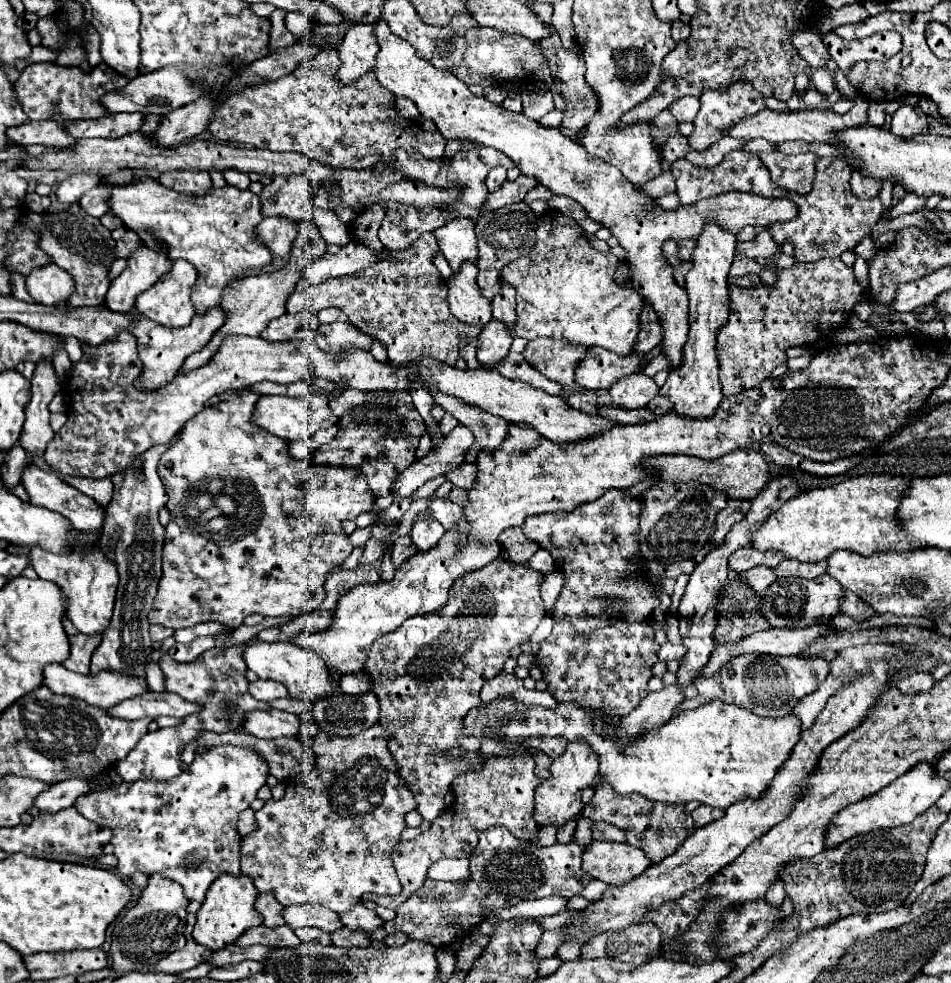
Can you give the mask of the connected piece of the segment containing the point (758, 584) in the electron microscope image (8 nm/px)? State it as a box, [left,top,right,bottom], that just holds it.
[739,566,777,594]

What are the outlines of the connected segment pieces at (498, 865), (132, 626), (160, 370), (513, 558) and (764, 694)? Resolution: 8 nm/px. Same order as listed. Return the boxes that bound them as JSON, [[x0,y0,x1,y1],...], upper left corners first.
[[383,828,591,948],[91,446,167,676],[127,306,225,390],[497,528,539,564],[675,654,829,716]]

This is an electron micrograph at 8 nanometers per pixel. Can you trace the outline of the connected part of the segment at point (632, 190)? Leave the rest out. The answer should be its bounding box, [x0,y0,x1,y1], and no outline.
[375,20,797,370]

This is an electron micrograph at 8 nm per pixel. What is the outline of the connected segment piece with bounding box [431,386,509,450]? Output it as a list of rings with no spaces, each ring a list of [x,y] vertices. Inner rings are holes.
[[[435,386],[431,388],[431,394],[435,398],[435,404],[439,404],[447,414],[455,416],[463,426],[473,432],[481,448],[495,450],[505,440],[509,430],[507,420],[501,420],[499,416],[493,416],[489,412],[481,412],[479,408],[473,408],[473,404],[465,404],[455,396],[445,396]]]

